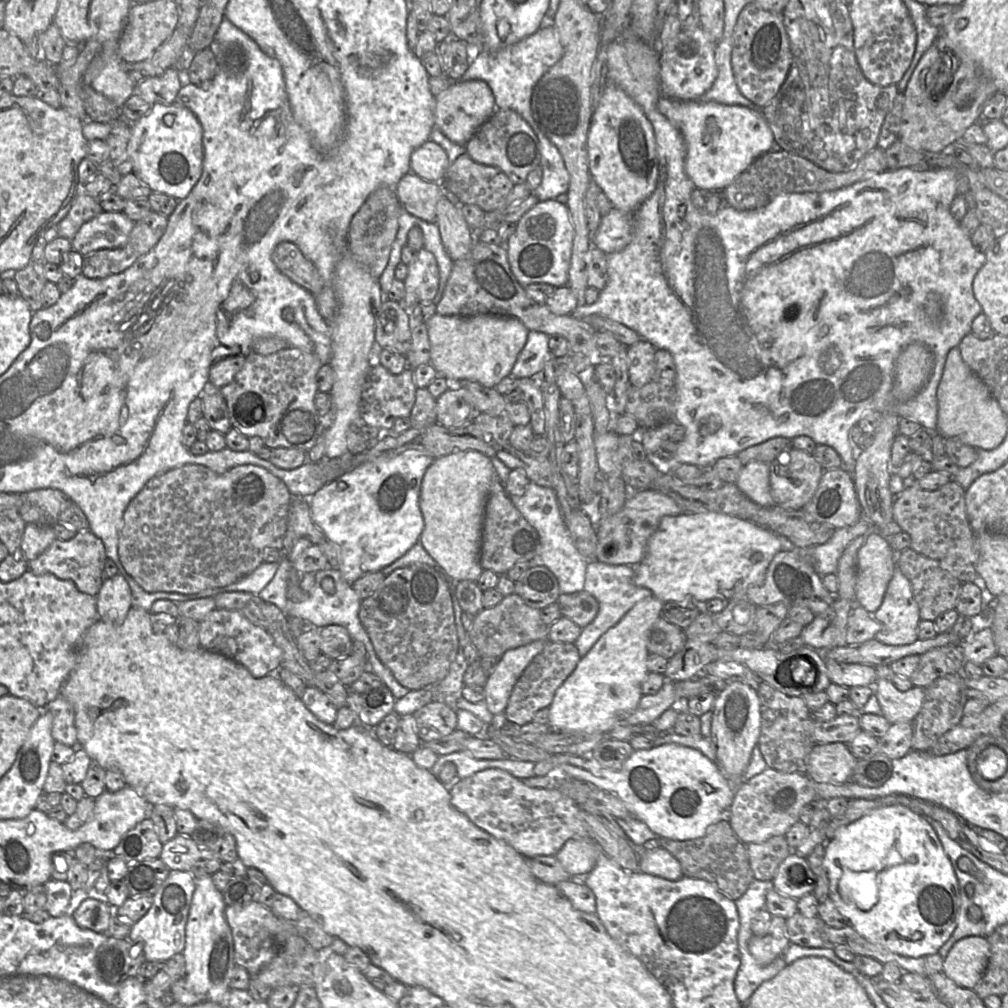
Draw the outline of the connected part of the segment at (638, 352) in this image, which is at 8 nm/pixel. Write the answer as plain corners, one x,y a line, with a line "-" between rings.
643,339
628,347
627,361
631,386
642,387
652,379
655,372
656,350
651,343

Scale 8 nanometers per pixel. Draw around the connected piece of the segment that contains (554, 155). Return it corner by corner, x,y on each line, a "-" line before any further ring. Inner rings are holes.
538,136
541,151
542,181
532,191
539,201
555,199
567,192
570,177
563,158
554,144
544,136

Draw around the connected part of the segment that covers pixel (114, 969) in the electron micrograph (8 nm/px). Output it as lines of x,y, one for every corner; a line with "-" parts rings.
108,936
101,944
95,958
100,976
110,984
137,976
145,961
140,944
135,944
128,938
118,939
113,936

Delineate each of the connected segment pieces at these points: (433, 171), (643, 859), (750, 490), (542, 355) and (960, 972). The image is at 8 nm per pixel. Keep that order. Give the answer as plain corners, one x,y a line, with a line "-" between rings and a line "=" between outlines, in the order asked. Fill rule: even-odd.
431,139
415,149
410,158
411,171
430,182
440,183
449,165
445,150
=
661,847
655,850
641,851
639,870
642,873
667,880
678,880
683,877
679,861
=
749,462
743,465
735,482
740,491
762,507
772,507
769,463
=
529,331
527,341
521,350
509,376
529,378
533,375
541,377
546,361
554,358
548,346
549,335
=
970,936
957,941
944,959
943,973
958,986
971,989
982,978
990,958
987,938

